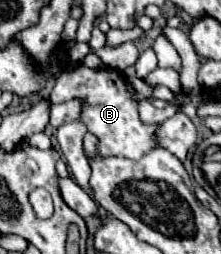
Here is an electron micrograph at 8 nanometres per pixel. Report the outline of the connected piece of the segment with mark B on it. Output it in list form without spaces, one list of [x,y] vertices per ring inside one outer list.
[[[78,66],[76,72],[64,72],[64,76],[58,76],[52,90],[50,90],[50,102],[66,102],[72,98],[84,98],[86,108],[82,110],[82,120],[88,126],[88,132],[98,136],[100,140],[100,154],[104,156],[128,156],[128,158],[140,158],[146,152],[150,152],[154,144],[154,130],[156,126],[146,126],[138,118],[136,102],[130,100],[126,90],[126,80],[118,72],[110,68],[90,70],[86,66]]]

